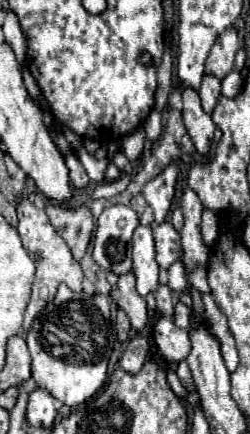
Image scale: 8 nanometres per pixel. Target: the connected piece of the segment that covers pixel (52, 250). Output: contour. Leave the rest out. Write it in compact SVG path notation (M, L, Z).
M21 199L17 205L17 217L19 217L19 237L23 241L23 247L37 265L33 293L31 293L31 299L29 299L29 305L25 311L25 323L23 323L25 331L29 331L35 315L45 307L45 303L49 303L55 297L59 283L65 283L67 287L71 287L71 291L81 291L83 269L81 269L79 261L71 255L71 249L67 247L63 237L53 229L53 225L49 223L43 209L35 207L29 199Z

